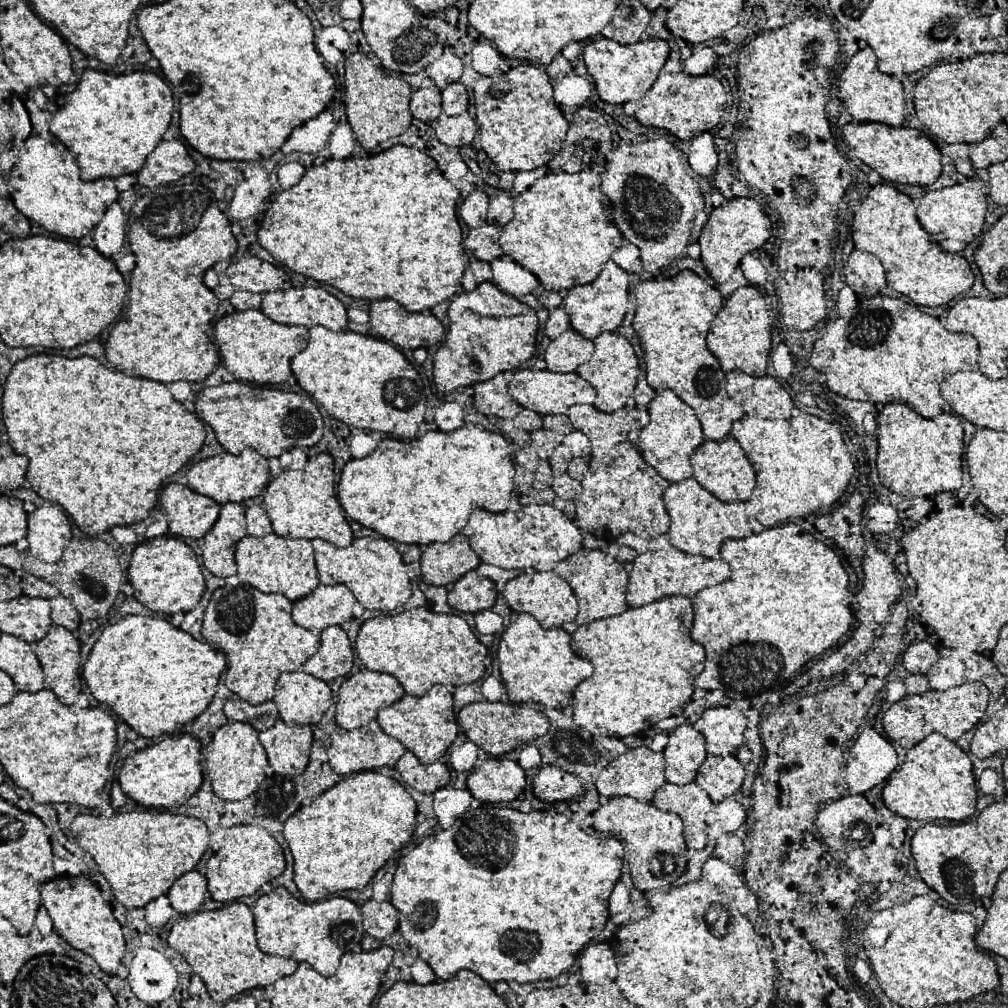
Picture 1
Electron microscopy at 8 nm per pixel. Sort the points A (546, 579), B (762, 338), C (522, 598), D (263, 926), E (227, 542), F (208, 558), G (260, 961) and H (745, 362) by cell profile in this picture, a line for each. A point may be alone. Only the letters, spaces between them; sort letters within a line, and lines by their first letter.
A C
B H
D
E F
G

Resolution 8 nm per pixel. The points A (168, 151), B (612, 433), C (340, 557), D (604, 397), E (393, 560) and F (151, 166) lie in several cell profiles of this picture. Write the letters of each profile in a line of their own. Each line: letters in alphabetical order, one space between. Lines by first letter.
A F
B
C E
D

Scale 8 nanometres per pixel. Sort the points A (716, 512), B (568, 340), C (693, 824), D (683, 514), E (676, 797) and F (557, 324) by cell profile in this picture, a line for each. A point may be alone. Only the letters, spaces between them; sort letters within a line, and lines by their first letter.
A D
B
C E
F

